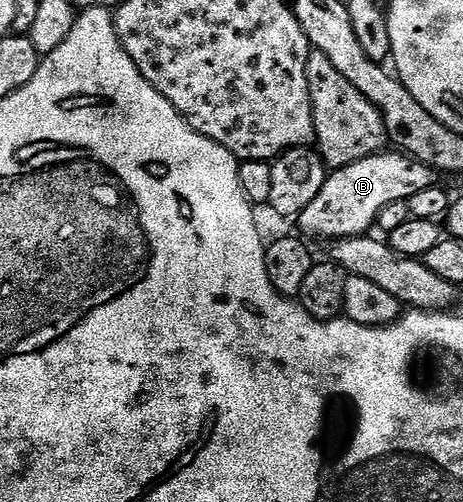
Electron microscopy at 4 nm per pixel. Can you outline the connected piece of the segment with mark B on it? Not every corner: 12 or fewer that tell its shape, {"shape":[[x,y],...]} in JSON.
{"shape":[[405,152],[327,173],[296,225],[307,239],[365,235],[378,213],[435,185]]}

